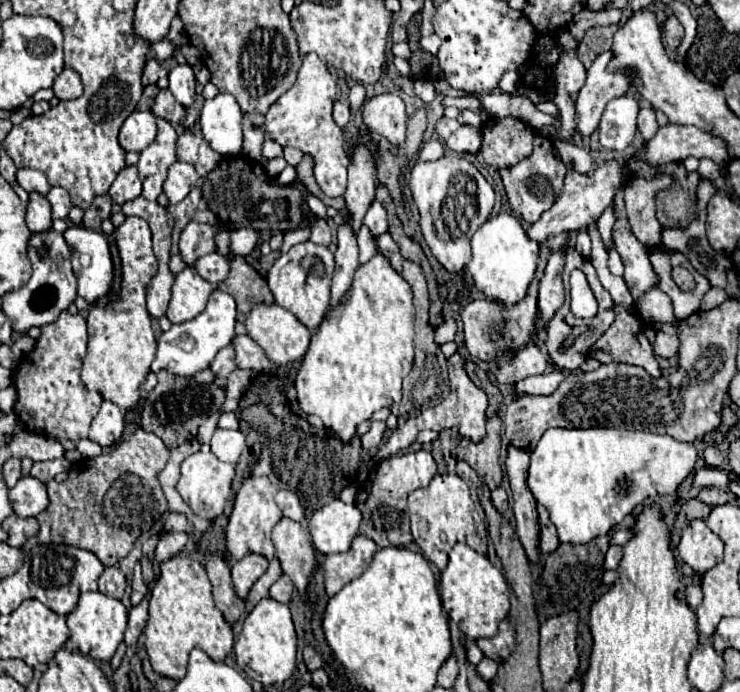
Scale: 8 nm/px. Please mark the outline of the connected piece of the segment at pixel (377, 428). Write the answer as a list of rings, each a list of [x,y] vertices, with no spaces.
[[[374,422],[372,428],[370,428],[364,436],[360,436],[362,448],[364,448],[364,450],[378,448],[380,442],[382,442],[382,438],[384,438],[384,432],[386,432],[386,424],[384,424],[384,422]]]

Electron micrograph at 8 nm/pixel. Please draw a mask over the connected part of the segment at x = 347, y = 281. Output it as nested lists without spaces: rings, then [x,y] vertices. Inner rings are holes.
[[[344,222],[338,228],[338,250],[336,250],[336,270],[334,270],[334,278],[332,278],[332,298],[330,298],[330,308],[336,308],[346,290],[352,284],[352,276],[356,272],[356,268],[360,266],[358,262],[358,246],[356,246],[356,238],[350,232],[348,222]]]

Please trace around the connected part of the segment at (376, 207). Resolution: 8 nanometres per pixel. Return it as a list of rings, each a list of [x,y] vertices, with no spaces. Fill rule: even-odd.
[[[374,202],[370,206],[370,210],[364,216],[364,226],[368,226],[370,234],[374,238],[382,236],[384,232],[388,232],[388,222],[386,222],[386,210],[380,206],[380,202]]]

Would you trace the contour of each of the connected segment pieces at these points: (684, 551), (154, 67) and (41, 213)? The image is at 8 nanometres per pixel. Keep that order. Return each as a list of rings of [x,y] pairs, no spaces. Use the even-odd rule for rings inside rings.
[[[692,520],[682,534],[678,554],[692,570],[704,574],[722,562],[724,542],[704,524],[704,520]]]
[[[150,58],[146,60],[146,66],[144,66],[144,72],[142,72],[142,84],[148,86],[148,84],[156,84],[160,78],[166,76],[166,70],[160,66],[158,60]]]
[[[32,192],[30,194],[30,202],[28,202],[28,212],[26,212],[26,224],[30,228],[32,234],[38,232],[46,232],[52,228],[52,212],[50,212],[50,202]]]

